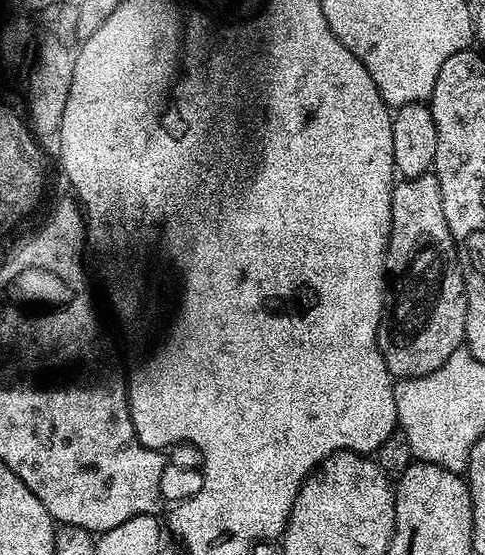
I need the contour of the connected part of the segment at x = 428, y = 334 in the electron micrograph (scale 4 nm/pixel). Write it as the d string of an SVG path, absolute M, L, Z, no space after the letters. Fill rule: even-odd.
M433 173L419 178L408 178L395 185L386 269L388 301L382 316L382 325L378 328L378 347L384 356L384 364L388 364L388 372L395 380L428 376L428 372L436 372L436 368L440 368L440 364L444 364L444 360L448 360L452 352L463 349L468 316L467 288L462 275L460 248L454 242L448 220L444 218L444 200L440 184Z

